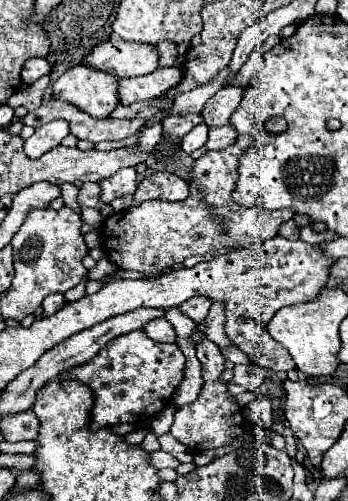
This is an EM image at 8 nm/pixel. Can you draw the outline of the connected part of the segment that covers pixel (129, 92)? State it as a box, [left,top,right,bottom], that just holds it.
[118,67,184,105]

